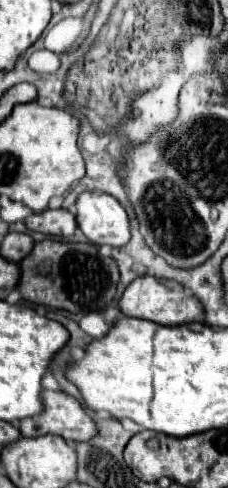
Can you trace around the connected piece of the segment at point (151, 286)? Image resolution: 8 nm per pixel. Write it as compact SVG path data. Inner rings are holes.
M141 276L125 288L125 292L119 300L119 310L125 316L151 320L151 322L165 324L165 326L187 324L187 322L193 322L195 318L203 316L203 306L199 306L199 300L195 296L191 296L189 292L185 292L181 284L171 282L171 280L151 278L151 276Z

